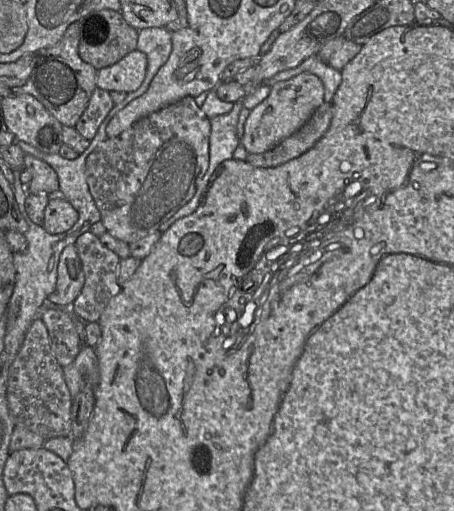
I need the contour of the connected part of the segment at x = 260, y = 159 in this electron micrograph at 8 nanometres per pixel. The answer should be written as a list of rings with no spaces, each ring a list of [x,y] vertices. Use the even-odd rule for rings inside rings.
[[[324,102],[298,131],[265,153],[248,153],[246,161],[255,167],[274,168],[301,156],[327,132],[332,117],[332,103]]]

